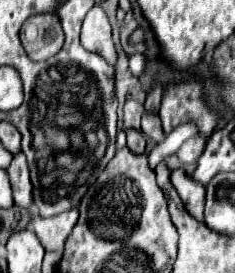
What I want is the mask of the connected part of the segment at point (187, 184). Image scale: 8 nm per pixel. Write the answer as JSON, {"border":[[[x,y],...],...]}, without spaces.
{"border":[[[177,169],[171,173],[171,183],[177,189],[185,209],[203,223],[203,207],[205,207],[205,189],[195,183],[191,177],[185,175],[185,171]]]}

